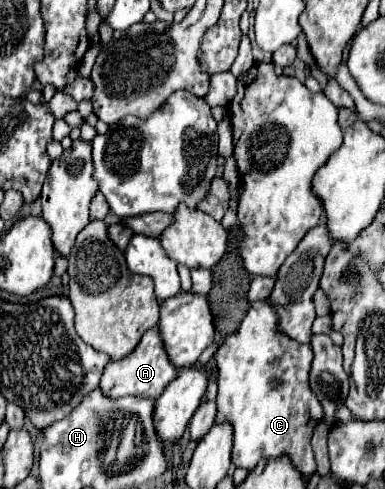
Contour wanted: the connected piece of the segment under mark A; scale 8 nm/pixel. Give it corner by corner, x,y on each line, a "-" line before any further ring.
155,327
149,329
143,339
139,341
139,345
135,347
135,351
131,355
127,355
125,359
119,361
111,361
101,377
99,389
103,395
111,397
111,399
119,399
119,397
127,397
127,395
137,395
137,397
145,397
145,399
157,399
165,385
175,379
177,369
171,367
167,355
163,355
163,343
159,343
159,335
155,335

